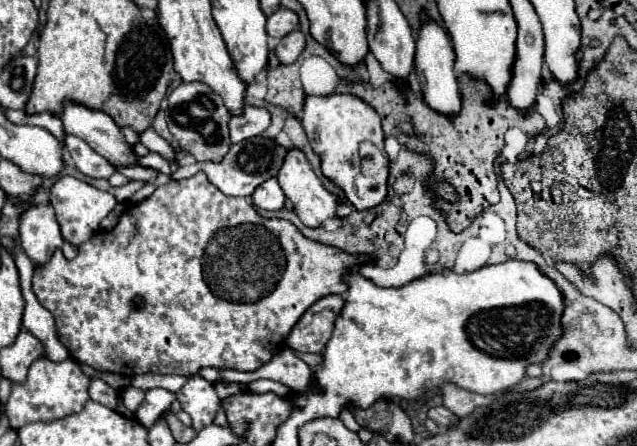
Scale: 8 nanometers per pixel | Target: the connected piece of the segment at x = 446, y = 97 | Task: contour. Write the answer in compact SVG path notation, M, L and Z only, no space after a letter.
M428 19L428 23L420 23L420 31L416 31L414 69L420 79L424 101L434 111L440 111L444 115L456 115L460 111L462 99L460 99L460 89L454 73L454 51L452 51L448 33L438 23L432 23L432 19Z

